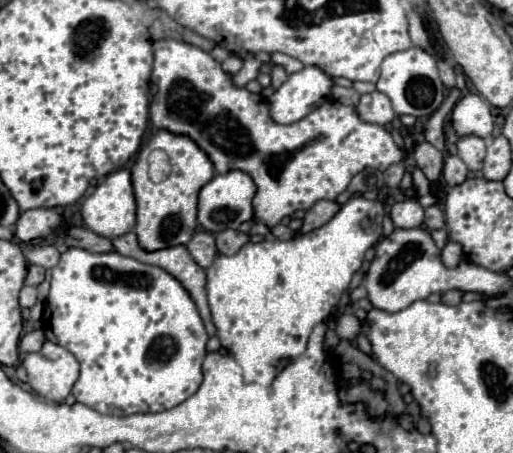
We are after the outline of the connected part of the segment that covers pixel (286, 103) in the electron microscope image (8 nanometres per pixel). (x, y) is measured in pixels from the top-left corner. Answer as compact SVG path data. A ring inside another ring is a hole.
M303 67L271 95L271 119L275 123L295 123L311 109L331 97L333 81L317 67Z

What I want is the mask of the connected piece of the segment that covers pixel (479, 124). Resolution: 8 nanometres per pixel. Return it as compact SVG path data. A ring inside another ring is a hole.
M467 93L453 107L451 125L459 137L467 137L467 135L477 135L481 139L491 137L493 115L489 103L477 93Z

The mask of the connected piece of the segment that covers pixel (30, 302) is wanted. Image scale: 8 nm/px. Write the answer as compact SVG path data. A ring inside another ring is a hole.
M23 287L19 293L19 305L25 309L31 309L37 301L37 289L35 287Z

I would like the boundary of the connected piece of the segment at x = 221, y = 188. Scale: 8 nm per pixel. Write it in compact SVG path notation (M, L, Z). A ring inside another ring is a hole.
M229 171L223 175L215 175L199 193L199 225L209 233L221 233L225 229L239 229L241 223L253 219L253 193L255 193L253 179L243 171Z

